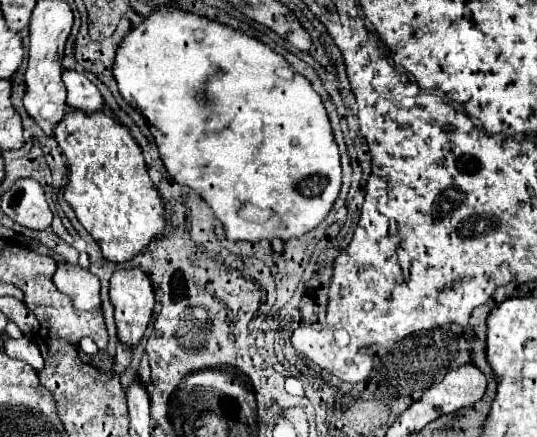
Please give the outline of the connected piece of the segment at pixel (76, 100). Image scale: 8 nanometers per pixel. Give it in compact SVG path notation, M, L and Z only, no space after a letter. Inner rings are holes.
M64 69L62 81L68 89L66 103L70 107L82 109L86 113L94 113L94 111L100 111L104 107L104 99L100 95L98 87L90 79L86 79L84 73L74 71L74 69Z

